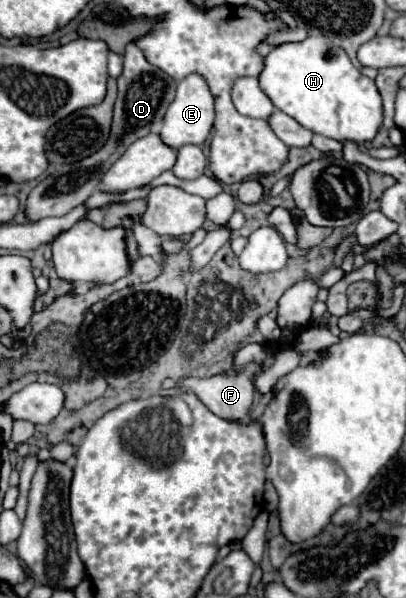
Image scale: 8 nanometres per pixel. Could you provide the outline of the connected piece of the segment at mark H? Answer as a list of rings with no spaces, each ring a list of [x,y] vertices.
[[[307,35],[305,41],[277,45],[263,59],[259,87],[279,111],[309,131],[337,141],[371,141],[383,121],[383,105],[375,81],[361,75],[347,53],[331,45],[323,35]]]

